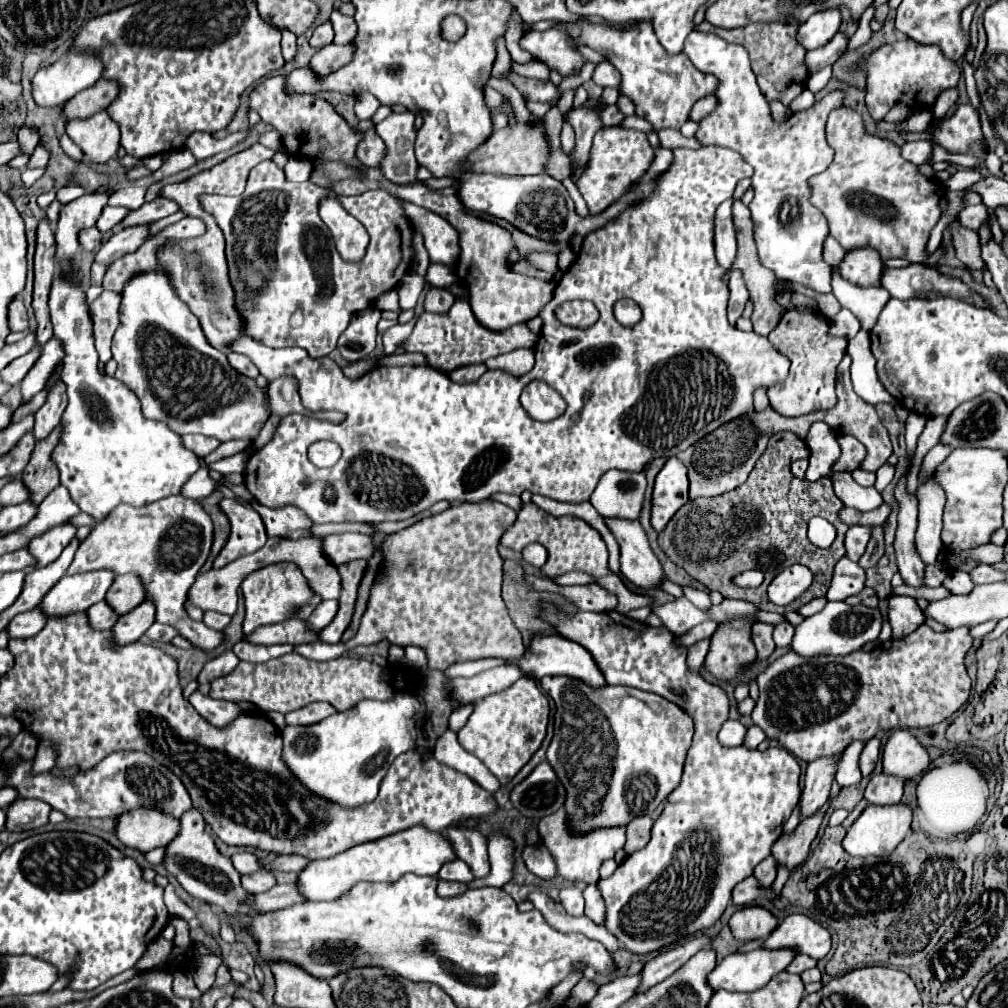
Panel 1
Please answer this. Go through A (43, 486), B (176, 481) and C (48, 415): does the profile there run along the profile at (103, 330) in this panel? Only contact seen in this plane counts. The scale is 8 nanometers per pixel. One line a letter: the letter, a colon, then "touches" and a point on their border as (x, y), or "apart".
A: apart
B: touches (92, 333)
C: apart

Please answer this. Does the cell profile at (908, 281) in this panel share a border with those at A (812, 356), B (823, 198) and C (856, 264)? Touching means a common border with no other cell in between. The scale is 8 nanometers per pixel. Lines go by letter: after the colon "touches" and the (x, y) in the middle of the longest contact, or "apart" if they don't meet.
A: apart
B: touches (919, 263)
C: touches (881, 275)

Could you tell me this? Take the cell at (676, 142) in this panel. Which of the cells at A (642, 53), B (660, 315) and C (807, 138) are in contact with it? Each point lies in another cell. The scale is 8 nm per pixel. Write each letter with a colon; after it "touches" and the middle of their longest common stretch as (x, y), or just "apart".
A: touches (668, 127)
B: touches (687, 148)
C: touches (697, 140)

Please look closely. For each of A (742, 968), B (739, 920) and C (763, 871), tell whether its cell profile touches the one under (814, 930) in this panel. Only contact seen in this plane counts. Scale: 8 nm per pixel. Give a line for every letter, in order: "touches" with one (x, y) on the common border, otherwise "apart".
A: touches (780, 948)
B: touches (772, 930)
C: apart

